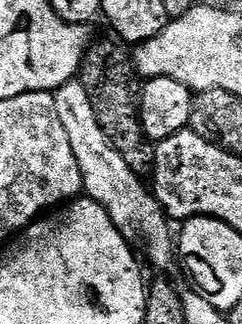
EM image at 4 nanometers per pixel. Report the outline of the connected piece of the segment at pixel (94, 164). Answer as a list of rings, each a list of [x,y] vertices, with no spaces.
[[[82,80],[66,81],[61,88],[54,90],[54,94],[57,115],[61,115],[61,127],[65,127],[65,135],[69,135],[69,147],[73,147],[73,155],[77,155],[77,167],[81,167],[86,196],[105,207],[105,211],[124,237],[131,239],[135,236],[143,244],[148,259],[157,268],[167,269],[174,261],[176,264],[177,241],[173,233],[171,237],[172,222],[159,206],[154,192],[148,186],[147,189],[143,186],[146,184],[139,174],[133,172],[125,159],[121,159],[113,143],[105,135],[101,123],[97,123],[93,103],[89,103],[89,95]]]

